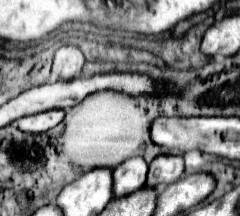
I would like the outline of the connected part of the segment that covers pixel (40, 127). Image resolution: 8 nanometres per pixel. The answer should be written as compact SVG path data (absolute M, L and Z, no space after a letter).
M46 110L40 114L32 114L32 116L24 116L20 120L16 120L16 126L22 132L30 132L30 134L40 134L46 132L54 126L58 126L64 120L66 112L64 110Z

